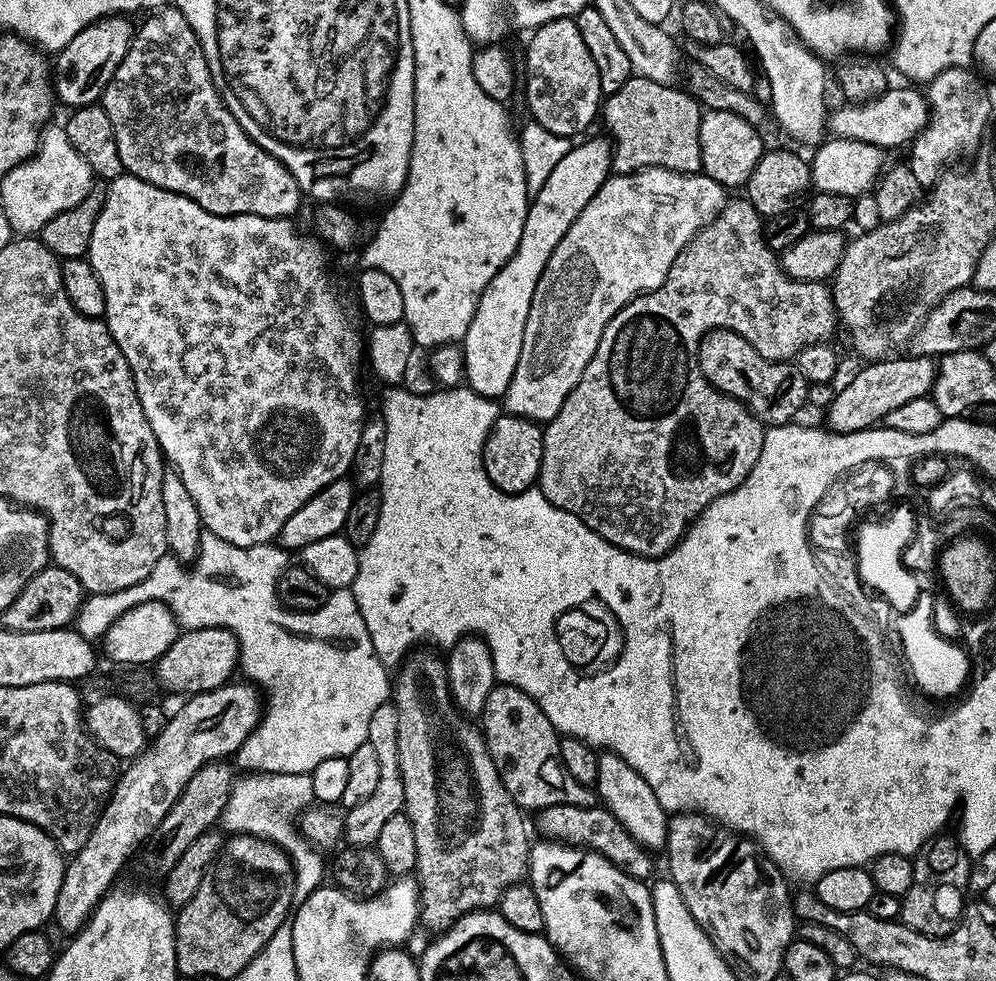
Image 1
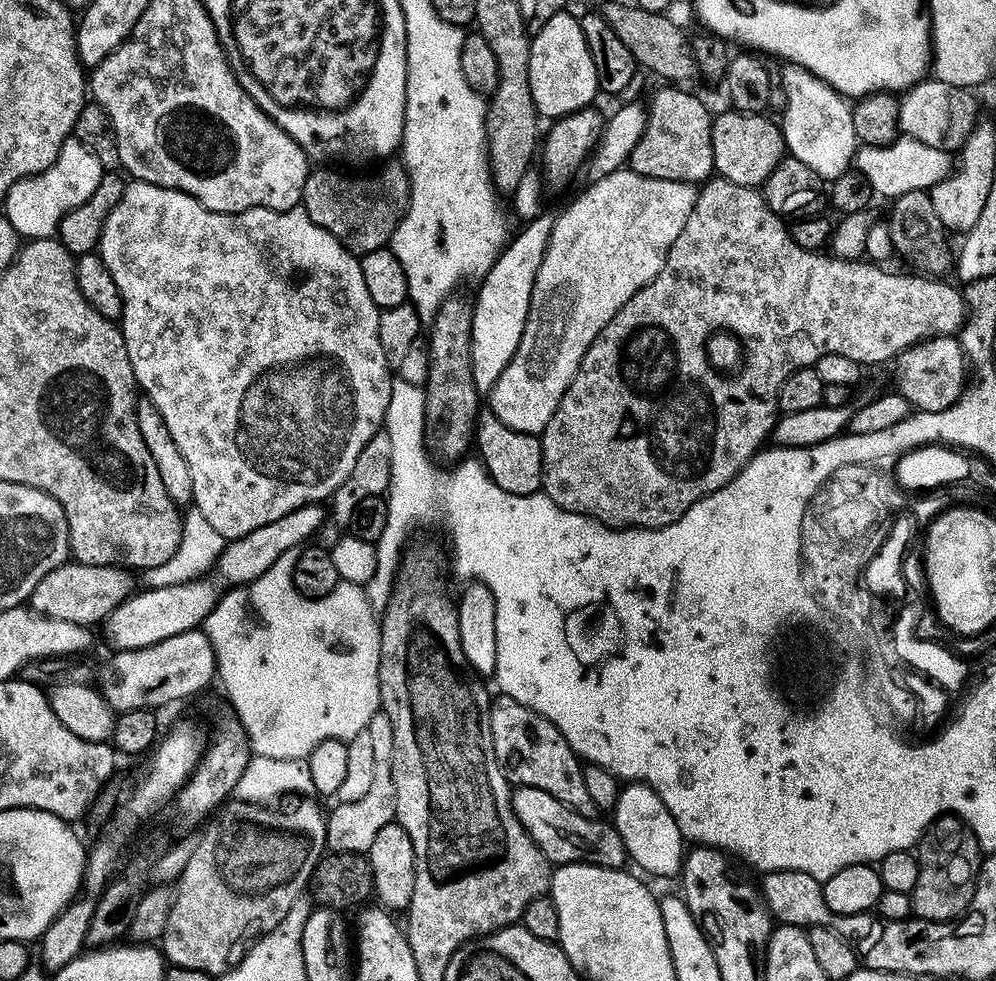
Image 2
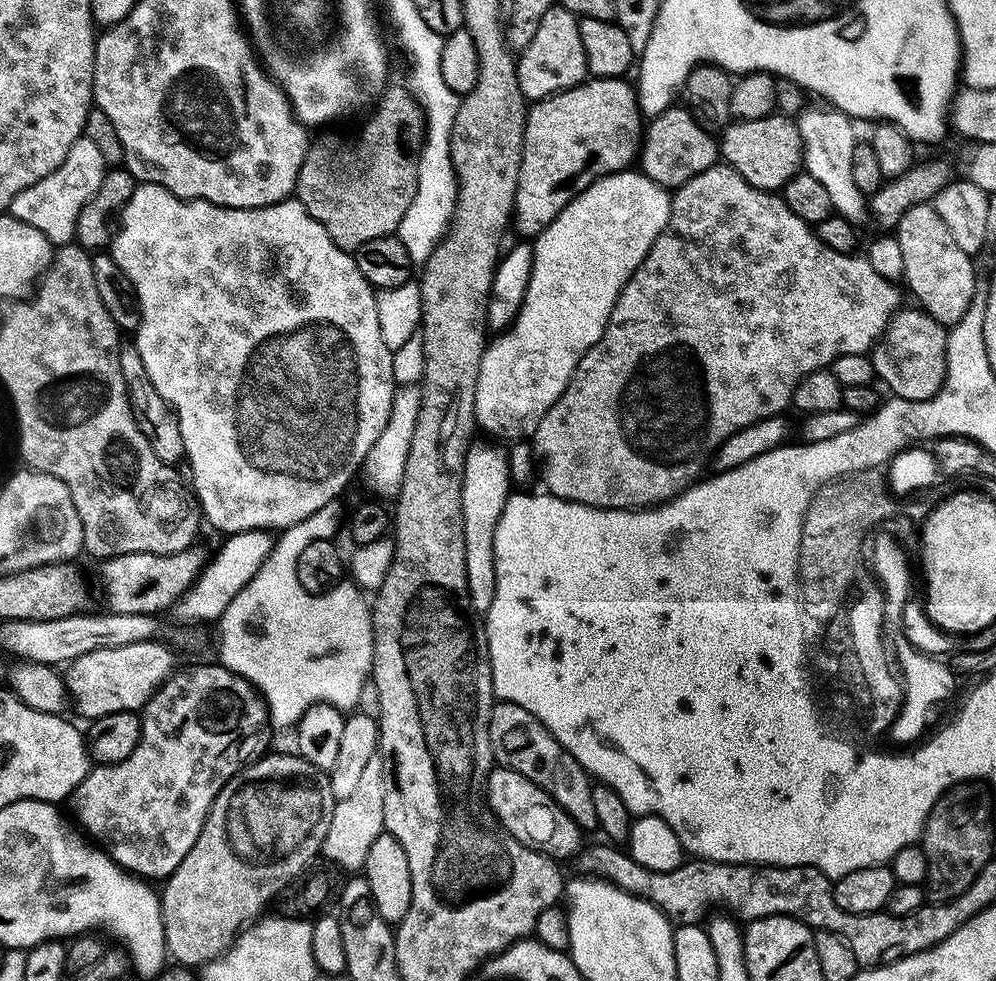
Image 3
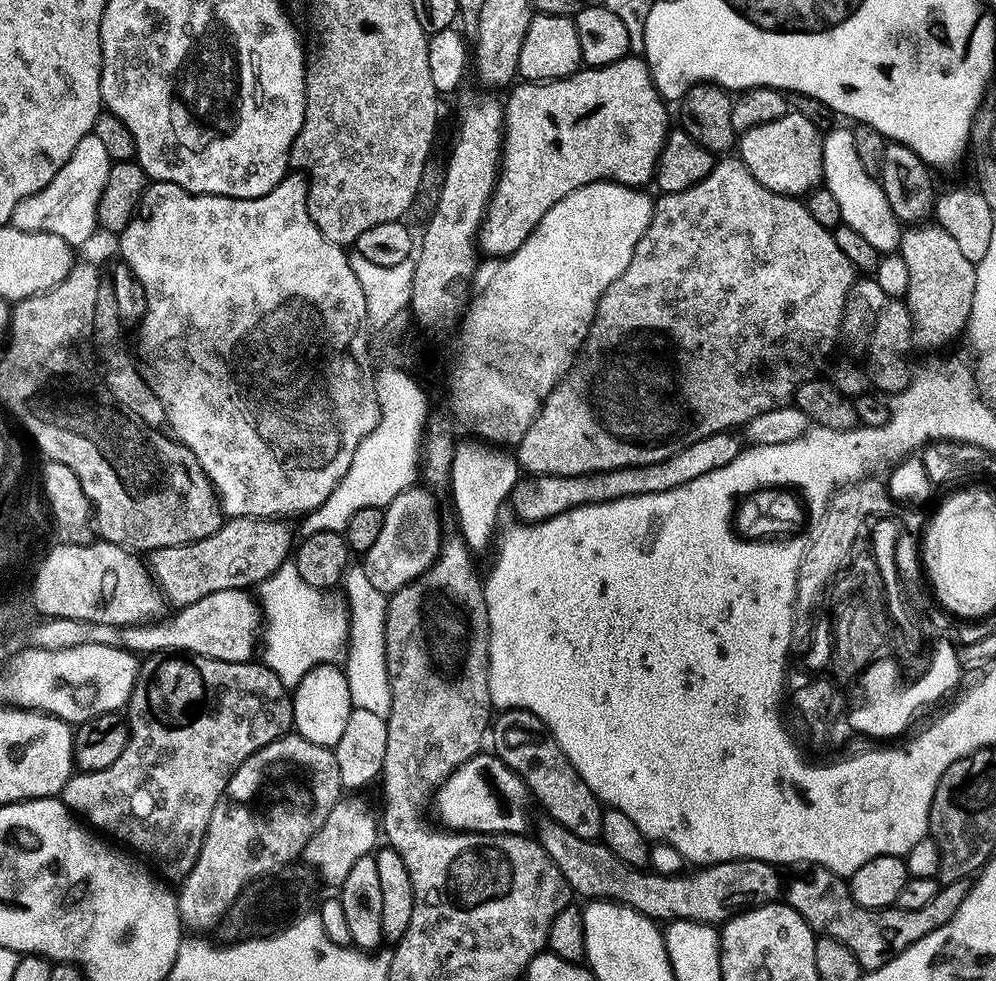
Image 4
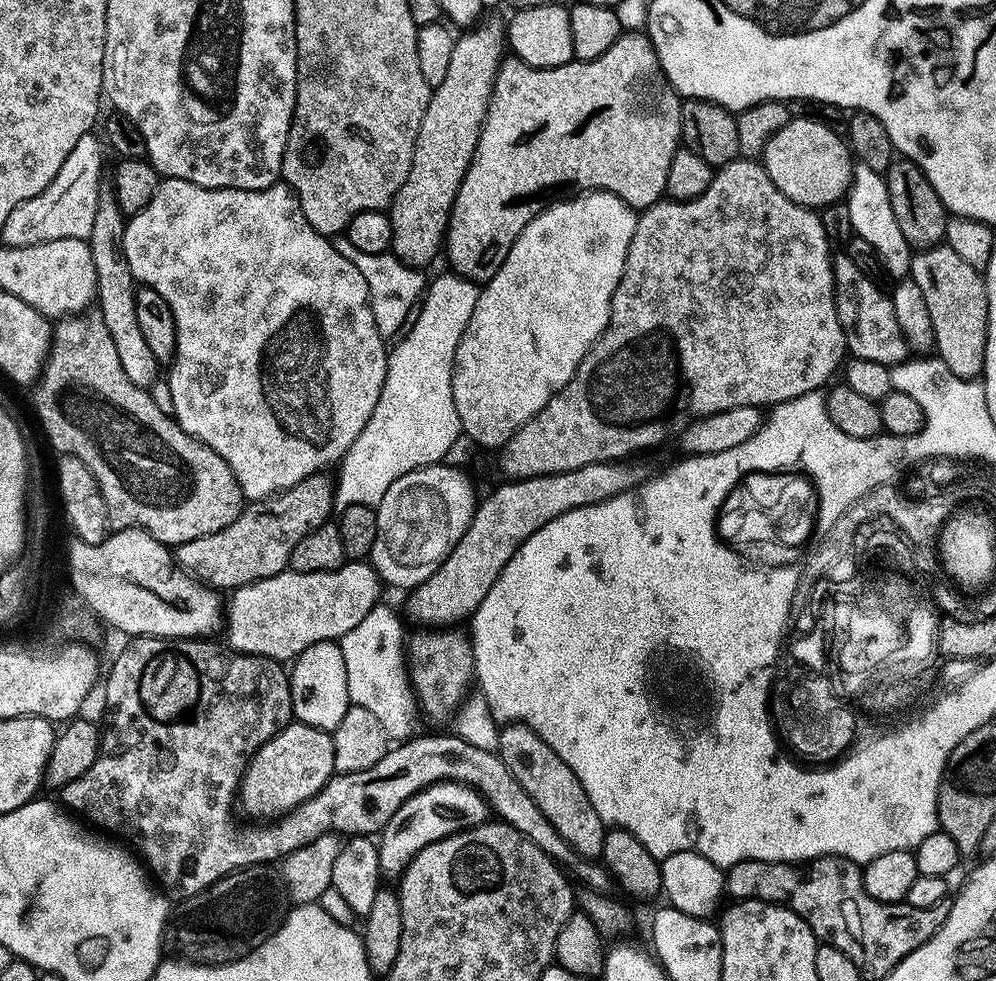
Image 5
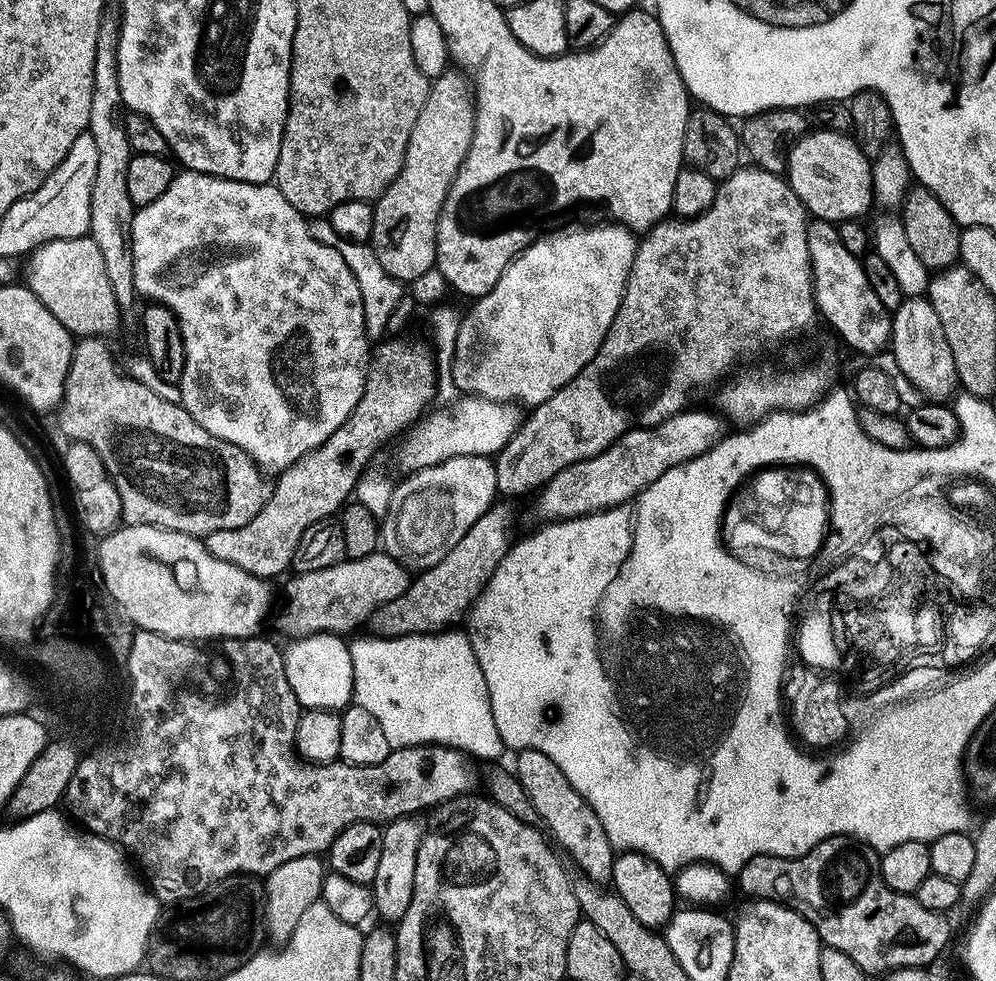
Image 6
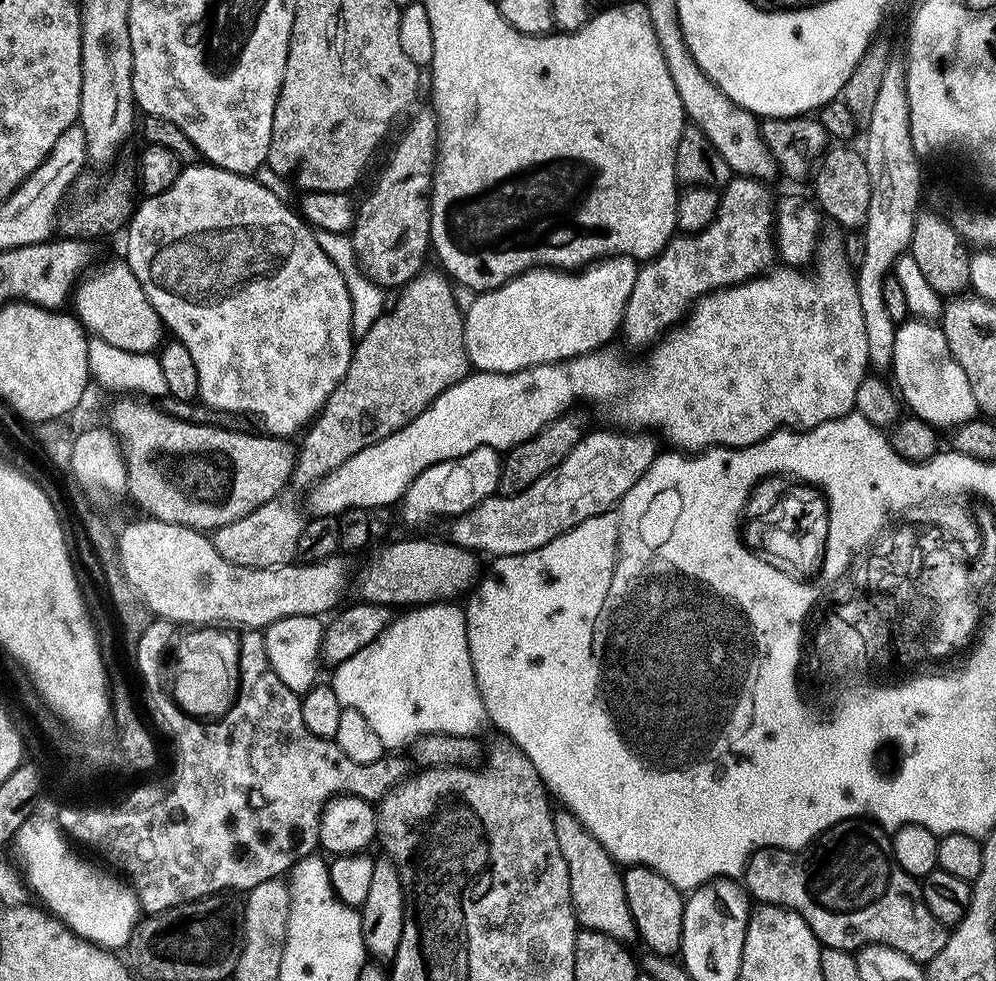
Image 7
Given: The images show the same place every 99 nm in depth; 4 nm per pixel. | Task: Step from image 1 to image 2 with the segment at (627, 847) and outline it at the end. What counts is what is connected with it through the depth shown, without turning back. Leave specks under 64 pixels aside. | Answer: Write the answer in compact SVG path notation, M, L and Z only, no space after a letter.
M534 786L513 787L510 795L518 822L528 831L549 864L597 864L603 868L623 869L629 863L626 846L615 823L608 821L607 824L603 818L586 818L570 806L558 802L554 794L546 794L546 790L538 790Z

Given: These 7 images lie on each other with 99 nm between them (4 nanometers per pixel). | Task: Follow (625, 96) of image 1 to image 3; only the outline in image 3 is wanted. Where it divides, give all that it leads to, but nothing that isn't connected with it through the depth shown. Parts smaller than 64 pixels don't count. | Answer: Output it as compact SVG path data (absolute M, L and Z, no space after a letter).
M673 106L647 121L638 157L639 171L656 184L675 190L718 163L718 140L684 106Z

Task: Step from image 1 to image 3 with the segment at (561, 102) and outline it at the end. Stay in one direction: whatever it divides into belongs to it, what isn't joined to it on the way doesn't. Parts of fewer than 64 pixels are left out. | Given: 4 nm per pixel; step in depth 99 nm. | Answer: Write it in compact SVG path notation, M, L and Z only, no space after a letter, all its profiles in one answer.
M559 6L546 10L546 14L542 14L542 22L538 22L534 38L530 38L530 46L519 49L516 56L516 73L518 86L522 86L522 94L528 102L544 100L547 96L583 84L588 76L588 67L586 54L582 50L578 17Z

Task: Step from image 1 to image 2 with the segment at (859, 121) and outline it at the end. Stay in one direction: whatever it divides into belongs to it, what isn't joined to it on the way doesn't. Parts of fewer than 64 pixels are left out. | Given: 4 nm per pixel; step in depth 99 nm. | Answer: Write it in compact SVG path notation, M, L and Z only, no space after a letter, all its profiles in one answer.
M935 78L921 80L899 97L900 132L926 142L928 146L959 149L978 123L976 100L972 95L969 89L950 86L950 82Z

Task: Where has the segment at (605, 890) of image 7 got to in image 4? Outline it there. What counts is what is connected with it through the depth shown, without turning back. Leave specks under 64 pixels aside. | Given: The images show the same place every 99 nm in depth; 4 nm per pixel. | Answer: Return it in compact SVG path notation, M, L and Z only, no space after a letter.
M510 708L501 711L491 721L490 744L491 740L491 751L494 755L507 768L514 770L521 776L524 780L525 789L530 793L531 799L533 796L544 807L543 811L551 820L556 820L562 826L566 826L566 830L570 830L570 834L578 834L578 838L600 840L602 814L604 813L600 800L590 790L590 786L586 786L586 782L582 782L578 770L574 770L574 766L570 766L570 758L566 758L566 754L557 746L556 739L541 727L541 722L534 713L526 711L525 708Z

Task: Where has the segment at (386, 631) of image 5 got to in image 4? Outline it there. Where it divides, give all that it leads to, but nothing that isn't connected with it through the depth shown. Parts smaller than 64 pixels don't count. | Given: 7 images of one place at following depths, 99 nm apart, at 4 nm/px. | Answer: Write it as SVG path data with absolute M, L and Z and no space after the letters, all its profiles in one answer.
M360 566L349 567L344 573L343 588L348 595L346 612L350 617L346 645L346 660L348 656L346 675L350 698L355 707L387 717L392 701L388 685L388 663L384 657L384 615L388 612L388 596L370 586L368 576Z

